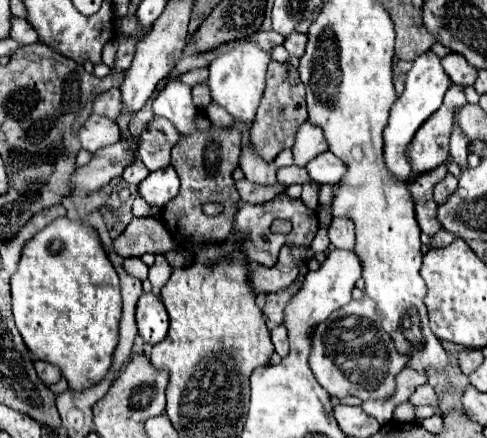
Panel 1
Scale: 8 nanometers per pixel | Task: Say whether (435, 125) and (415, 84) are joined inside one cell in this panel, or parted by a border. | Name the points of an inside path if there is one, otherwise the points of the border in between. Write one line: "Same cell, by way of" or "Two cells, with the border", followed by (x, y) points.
Two cells, with the border (411, 179), (412, 161), (408, 154), (408, 148), (411, 146), (412, 138), (419, 131), (420, 126), (434, 112), (440, 109), (444, 96), (452, 84)

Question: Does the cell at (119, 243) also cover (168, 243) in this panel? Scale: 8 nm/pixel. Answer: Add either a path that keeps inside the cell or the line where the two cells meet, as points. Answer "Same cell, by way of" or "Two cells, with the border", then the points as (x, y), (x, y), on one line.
Same cell, by way of (133, 237), (142, 230)

